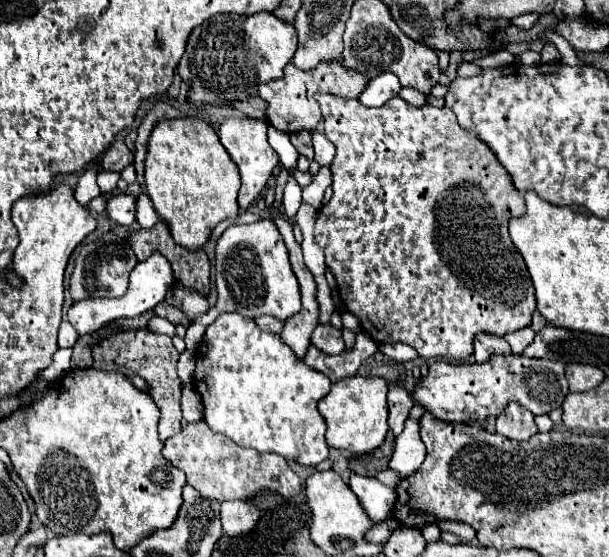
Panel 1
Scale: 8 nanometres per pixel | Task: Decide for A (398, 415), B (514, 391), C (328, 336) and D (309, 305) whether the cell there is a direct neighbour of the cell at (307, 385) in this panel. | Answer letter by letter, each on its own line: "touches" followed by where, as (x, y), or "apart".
A: apart
B: apart
C: apart
D: touches (289, 346)

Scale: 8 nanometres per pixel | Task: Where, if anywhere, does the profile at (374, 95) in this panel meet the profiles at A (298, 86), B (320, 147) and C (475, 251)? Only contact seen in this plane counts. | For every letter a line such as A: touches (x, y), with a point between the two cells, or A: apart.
A: touches (364, 87)
B: apart
C: touches (375, 106)

